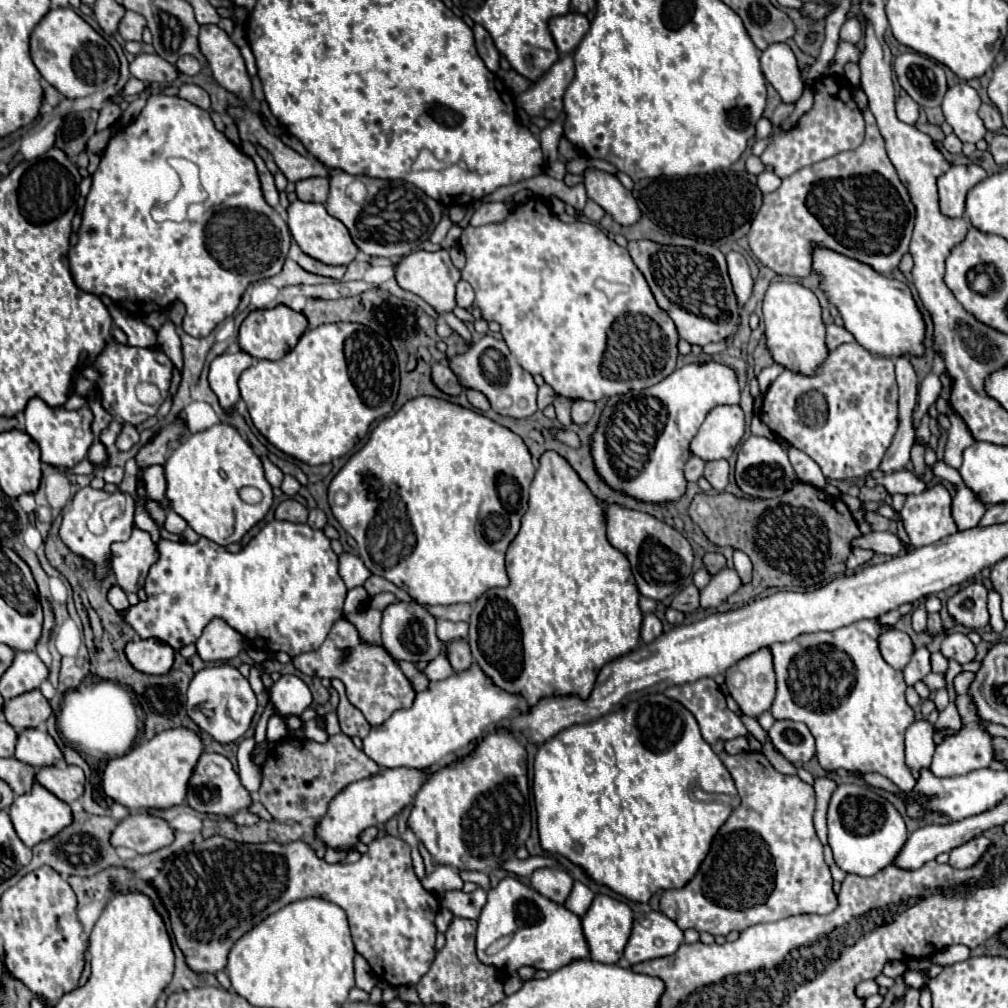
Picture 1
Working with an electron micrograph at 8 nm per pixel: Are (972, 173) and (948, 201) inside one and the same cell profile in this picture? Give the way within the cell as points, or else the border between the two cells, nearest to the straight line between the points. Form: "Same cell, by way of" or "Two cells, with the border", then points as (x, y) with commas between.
Same cell, by way of (961, 187)

